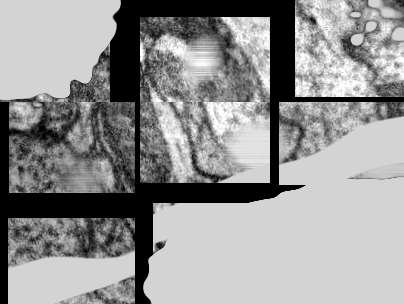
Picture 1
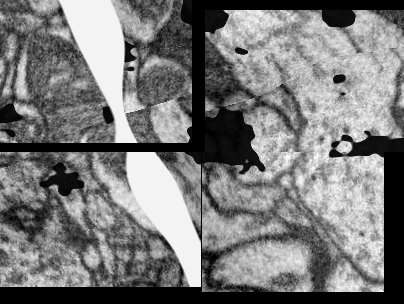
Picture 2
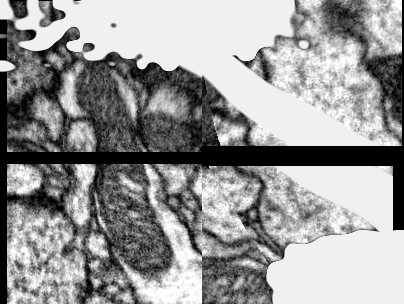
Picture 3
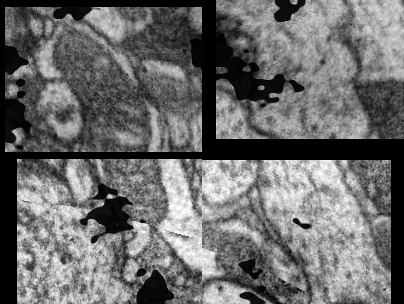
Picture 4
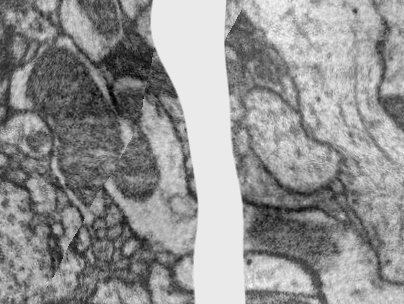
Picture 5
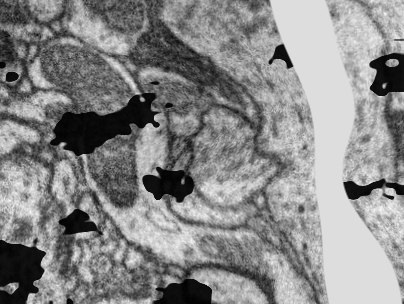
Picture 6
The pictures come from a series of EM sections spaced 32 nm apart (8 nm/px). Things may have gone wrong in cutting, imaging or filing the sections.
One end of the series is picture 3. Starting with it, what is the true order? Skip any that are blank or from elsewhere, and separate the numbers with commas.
3, 1, 4, 5, 6, 2

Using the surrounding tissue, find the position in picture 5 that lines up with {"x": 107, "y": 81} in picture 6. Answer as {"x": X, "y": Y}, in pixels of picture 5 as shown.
{"x": 84, "y": 96}

